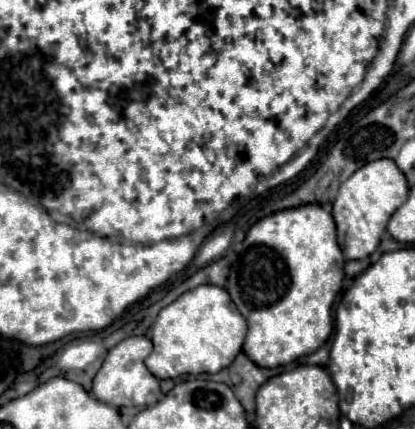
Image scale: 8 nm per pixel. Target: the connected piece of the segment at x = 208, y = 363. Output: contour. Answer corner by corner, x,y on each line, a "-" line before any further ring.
200,285
186,291
158,313
158,319
152,325
154,351
146,365
158,379
174,379
188,373
218,373
242,351
246,329
248,325
236,305
232,305
226,289
218,285

